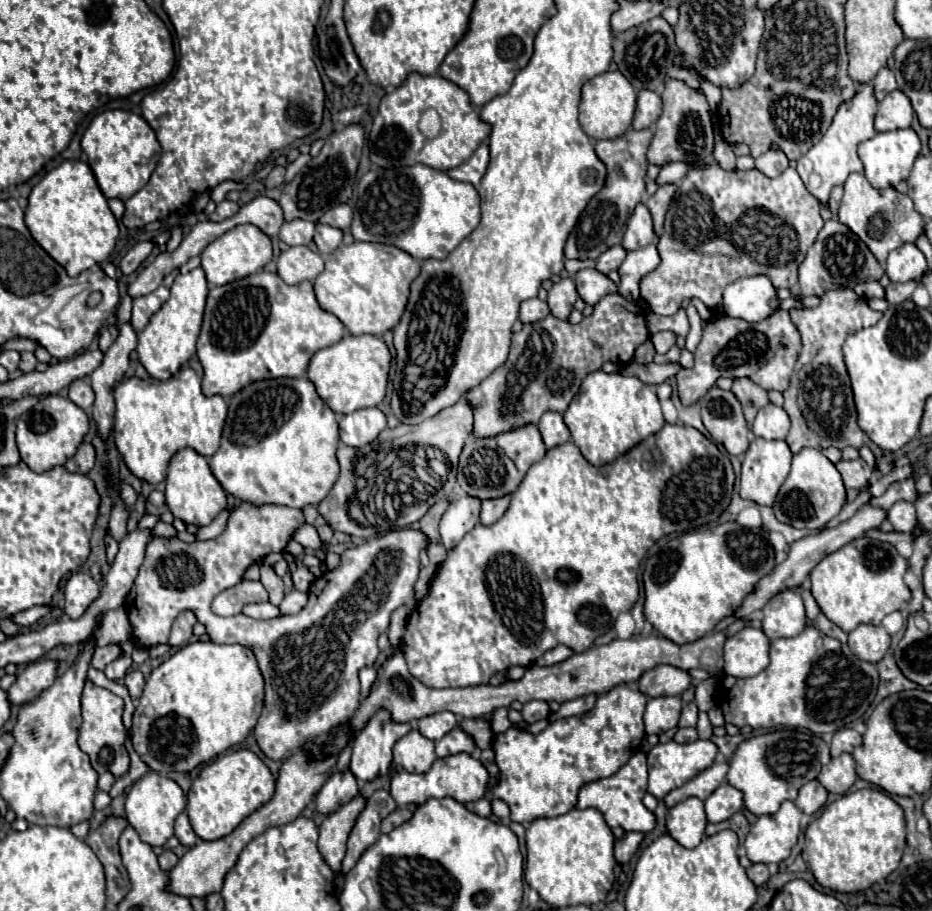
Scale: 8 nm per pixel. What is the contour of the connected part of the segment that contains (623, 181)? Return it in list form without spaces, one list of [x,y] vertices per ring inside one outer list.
[[[629,129],[625,135],[611,141],[597,141],[595,153],[607,167],[607,179],[603,189],[591,199],[587,209],[581,213],[575,229],[569,233],[565,243],[567,259],[597,259],[611,245],[619,245],[625,233],[627,217],[633,213],[635,205],[645,193],[645,173],[647,173],[647,147],[651,143],[651,129]]]

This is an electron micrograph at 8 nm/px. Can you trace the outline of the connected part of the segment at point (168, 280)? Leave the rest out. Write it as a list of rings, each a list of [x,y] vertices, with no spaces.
[[[179,271],[169,273],[169,275],[163,279],[163,283],[161,283],[155,291],[151,291],[149,295],[135,297],[135,299],[133,299],[131,327],[133,327],[137,333],[143,331],[143,327],[147,325],[147,321],[151,319],[151,315],[153,315],[155,311],[159,311],[159,307],[169,299],[169,287],[171,287],[171,283],[173,283],[173,279],[175,279],[177,273],[179,273]]]

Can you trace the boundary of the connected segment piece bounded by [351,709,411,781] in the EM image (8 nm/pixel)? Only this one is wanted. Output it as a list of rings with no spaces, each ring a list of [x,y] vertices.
[[[379,709],[367,721],[367,725],[359,731],[359,735],[355,737],[353,755],[351,755],[351,771],[353,771],[353,775],[359,781],[373,781],[373,779],[385,775],[389,771],[389,765],[391,765],[391,749],[393,749],[395,741],[401,739],[409,731],[411,731],[409,723],[395,723],[387,709]]]

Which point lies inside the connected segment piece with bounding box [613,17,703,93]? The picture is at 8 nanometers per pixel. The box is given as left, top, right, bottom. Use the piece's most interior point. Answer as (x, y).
(644, 54)

